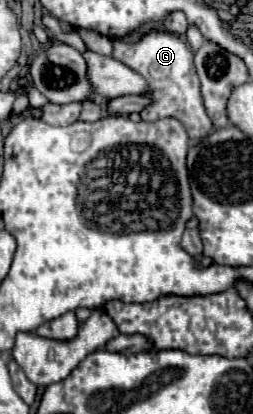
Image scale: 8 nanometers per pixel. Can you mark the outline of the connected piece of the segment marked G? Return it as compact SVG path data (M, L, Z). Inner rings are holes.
M149 30L137 42L115 40L111 56L123 62L125 66L129 66L131 70L139 72L147 80L149 92L145 92L143 96L149 98L151 104L141 110L143 120L159 120L167 116L177 118L185 126L189 138L193 140L205 138L213 130L211 120L207 118L207 112L203 108L203 100L199 92L199 78L193 64L193 50L179 36L171 32Z

